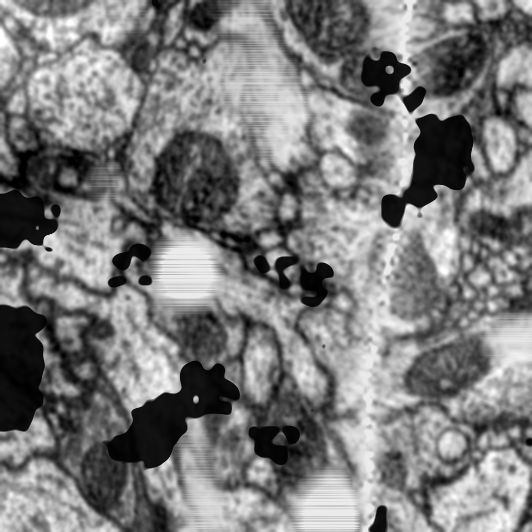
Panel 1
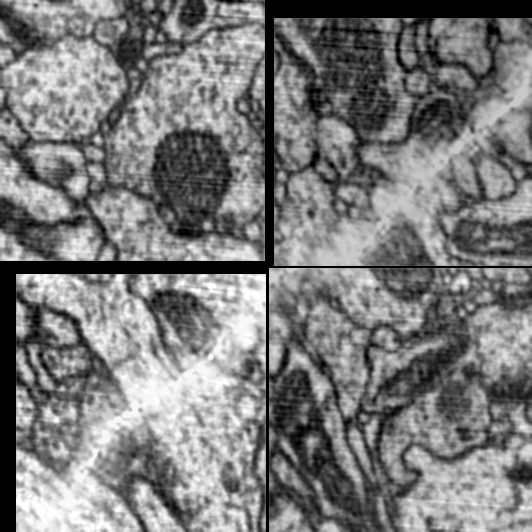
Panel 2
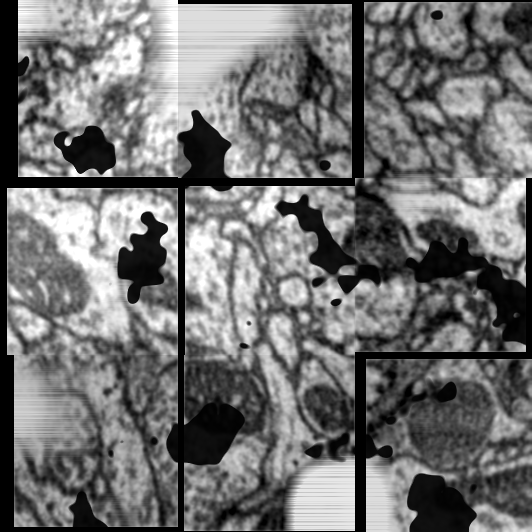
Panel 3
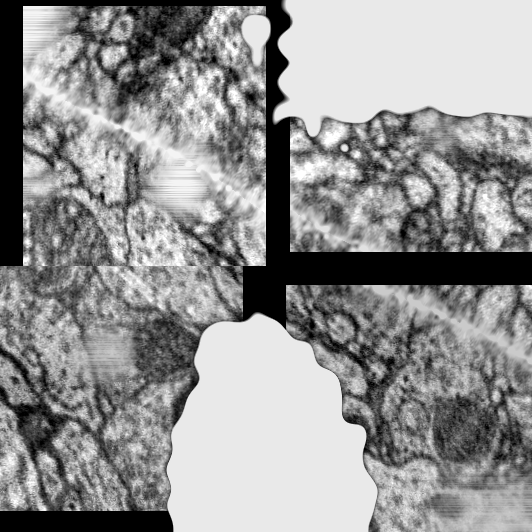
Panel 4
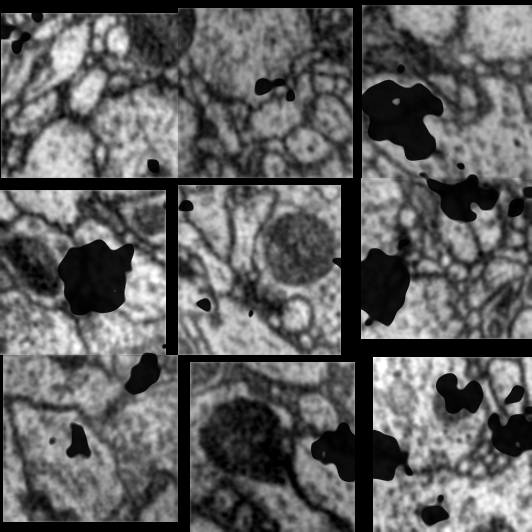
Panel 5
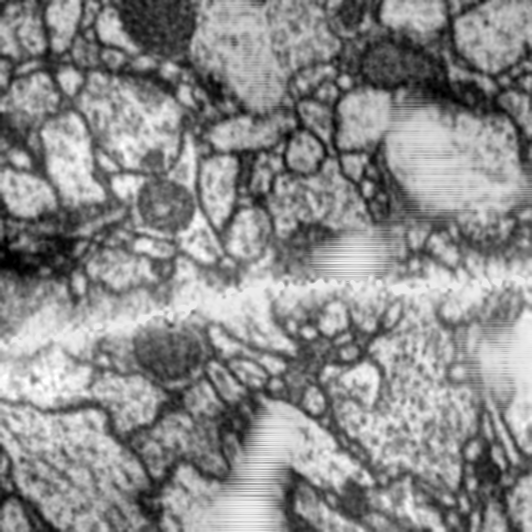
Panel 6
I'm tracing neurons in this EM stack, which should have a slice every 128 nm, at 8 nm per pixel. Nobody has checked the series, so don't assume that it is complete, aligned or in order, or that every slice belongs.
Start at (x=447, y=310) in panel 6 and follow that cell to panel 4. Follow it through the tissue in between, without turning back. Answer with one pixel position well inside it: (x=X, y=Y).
(x=493, y=306)

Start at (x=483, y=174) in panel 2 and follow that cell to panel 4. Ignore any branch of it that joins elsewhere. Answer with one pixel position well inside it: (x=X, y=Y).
(x=493, y=217)

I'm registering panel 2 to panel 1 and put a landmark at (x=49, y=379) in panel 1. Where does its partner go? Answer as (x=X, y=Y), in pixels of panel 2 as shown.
(x=56, y=375)

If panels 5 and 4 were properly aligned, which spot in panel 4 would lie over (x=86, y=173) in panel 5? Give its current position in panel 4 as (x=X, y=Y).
(x=127, y=159)

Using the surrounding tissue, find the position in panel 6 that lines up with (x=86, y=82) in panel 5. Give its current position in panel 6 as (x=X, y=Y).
(x=73, y=64)

